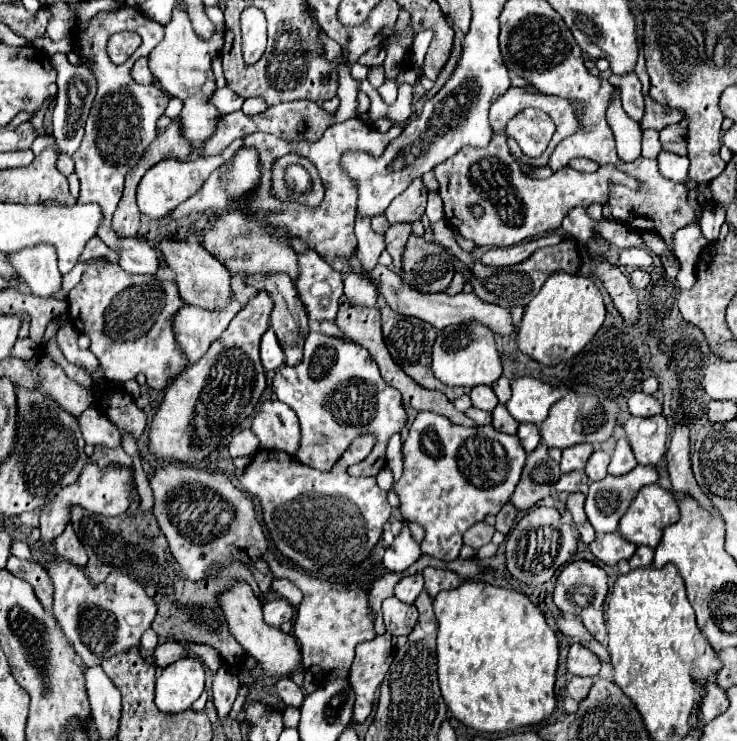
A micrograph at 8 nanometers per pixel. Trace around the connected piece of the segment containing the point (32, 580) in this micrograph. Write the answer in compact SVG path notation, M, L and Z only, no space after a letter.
M9 556L7 560L7 570L21 578L21 580L27 580L31 586L33 586L33 592L37 596L37 600L41 602L41 606L45 610L51 610L51 604L53 604L53 584L49 580L49 574L43 566L39 566L37 562L31 562L31 560L19 560L15 556Z

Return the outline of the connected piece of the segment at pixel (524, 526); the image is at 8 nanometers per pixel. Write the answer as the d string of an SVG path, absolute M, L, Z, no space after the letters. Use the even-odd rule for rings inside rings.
M539 506L527 512L515 524L515 528L507 534L505 544L507 544L505 550L507 570L511 572L511 576L525 584L545 584L577 552L577 534L571 528L571 524L565 524L561 520L561 514L555 508Z

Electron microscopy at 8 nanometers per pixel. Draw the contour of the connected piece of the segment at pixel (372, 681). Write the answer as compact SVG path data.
M391 634L375 636L373 640L357 646L349 674L349 680L357 694L357 706L353 712L355 724L363 724L371 714L375 690L381 686L391 662L393 662Z

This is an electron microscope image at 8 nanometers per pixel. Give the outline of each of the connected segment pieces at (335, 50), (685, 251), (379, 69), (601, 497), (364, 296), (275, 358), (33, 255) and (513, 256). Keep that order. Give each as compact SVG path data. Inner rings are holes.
M321 32L321 42L325 46L325 52L327 52L329 60L333 60L333 58L337 58L341 54L341 46L337 42L333 42L325 32Z
M691 224L685 230L681 228L675 238L675 252L677 252L677 260L681 262L681 270L677 274L677 282L683 290L691 288L695 284L695 262L699 258L699 254L703 252L703 248L707 246L708 241L703 238L699 224Z
M372 66L367 79L375 89L378 89L385 81L383 66Z
M635 466L631 472L623 474L623 476L611 476L607 474L603 480L597 480L597 482L591 482L589 484L589 492L587 492L587 500L585 500L585 514L591 522L591 526L595 528L597 534L609 534L609 532L617 532L619 528L619 520L621 516L627 512L629 504L633 502L633 498L637 496L637 492L647 486L647 484L653 484L659 480L659 474L657 474L657 468L655 466Z
M347 274L345 296L361 306L375 306L377 302L377 290L371 288L371 282L361 278L361 274Z
M269 328L265 334L263 334L263 340L261 340L261 362L265 366L265 370L277 370L279 366L283 366L285 358L283 358L283 350L277 342L277 336L273 332L273 328Z
M37 244L7 256L9 264L21 276L33 296L49 298L61 288L61 272L57 270L57 252L51 244Z
M547 234L541 236L537 240L529 240L517 246L509 246L509 248L491 248L485 252L483 256L483 264L487 266L513 266L513 264L521 264L525 262L535 250L545 248L545 246L553 246L559 244L561 240L565 240L565 234Z

